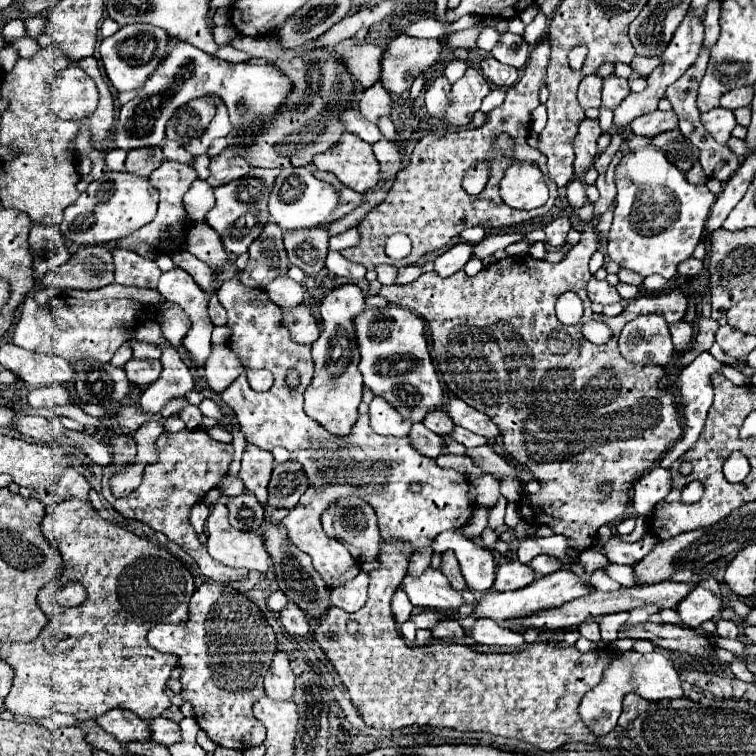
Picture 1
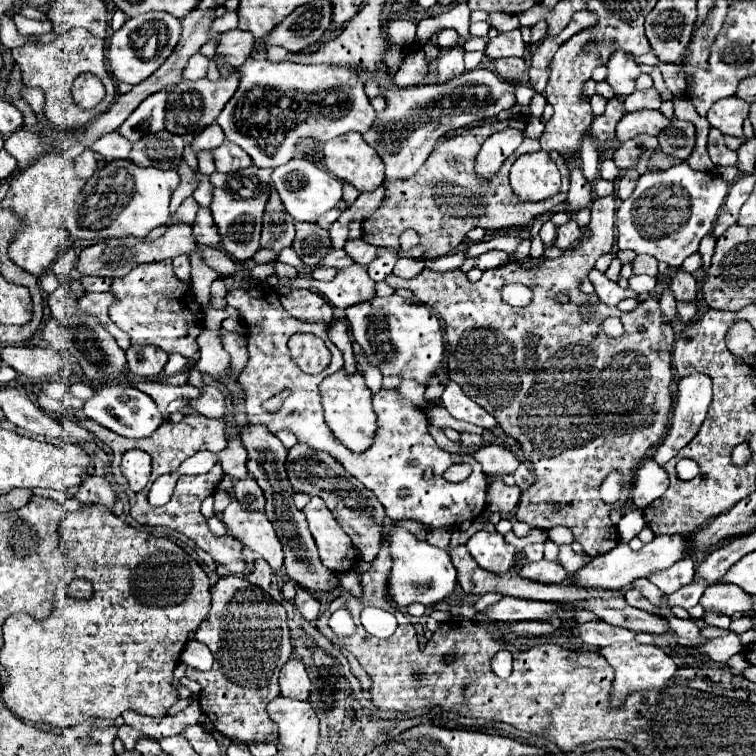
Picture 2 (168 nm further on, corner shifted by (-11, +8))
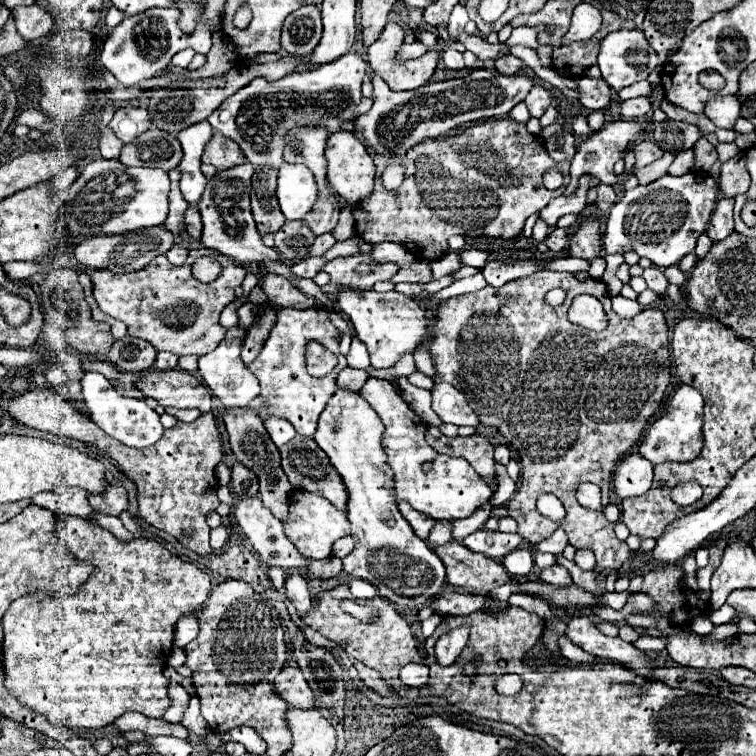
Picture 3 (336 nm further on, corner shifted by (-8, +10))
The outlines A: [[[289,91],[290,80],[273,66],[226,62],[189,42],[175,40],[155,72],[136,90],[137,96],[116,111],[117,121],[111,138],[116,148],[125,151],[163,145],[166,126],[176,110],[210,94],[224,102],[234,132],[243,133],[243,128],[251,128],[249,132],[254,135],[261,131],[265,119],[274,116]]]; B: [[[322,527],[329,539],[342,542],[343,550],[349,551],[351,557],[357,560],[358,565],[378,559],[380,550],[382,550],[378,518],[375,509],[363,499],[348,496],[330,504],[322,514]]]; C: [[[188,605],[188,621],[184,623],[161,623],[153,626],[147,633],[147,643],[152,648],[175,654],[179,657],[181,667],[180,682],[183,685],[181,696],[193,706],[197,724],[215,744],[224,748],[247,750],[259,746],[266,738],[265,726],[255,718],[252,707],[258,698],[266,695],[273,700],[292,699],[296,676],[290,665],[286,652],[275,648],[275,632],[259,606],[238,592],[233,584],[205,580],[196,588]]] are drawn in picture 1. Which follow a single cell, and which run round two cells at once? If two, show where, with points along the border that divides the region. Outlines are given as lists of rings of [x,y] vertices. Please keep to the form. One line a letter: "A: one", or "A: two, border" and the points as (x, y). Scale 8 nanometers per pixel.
A: one
B: one
C: two, border (277, 652), (273, 655), (263, 678), (265, 694)

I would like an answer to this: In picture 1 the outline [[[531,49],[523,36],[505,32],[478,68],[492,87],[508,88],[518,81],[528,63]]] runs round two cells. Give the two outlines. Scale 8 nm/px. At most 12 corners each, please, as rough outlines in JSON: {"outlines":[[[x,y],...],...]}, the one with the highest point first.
{"outlines":[[[508,31],[489,55],[522,70],[528,63],[529,44]],[[489,54],[478,68],[492,87],[511,87],[520,69]]]}

